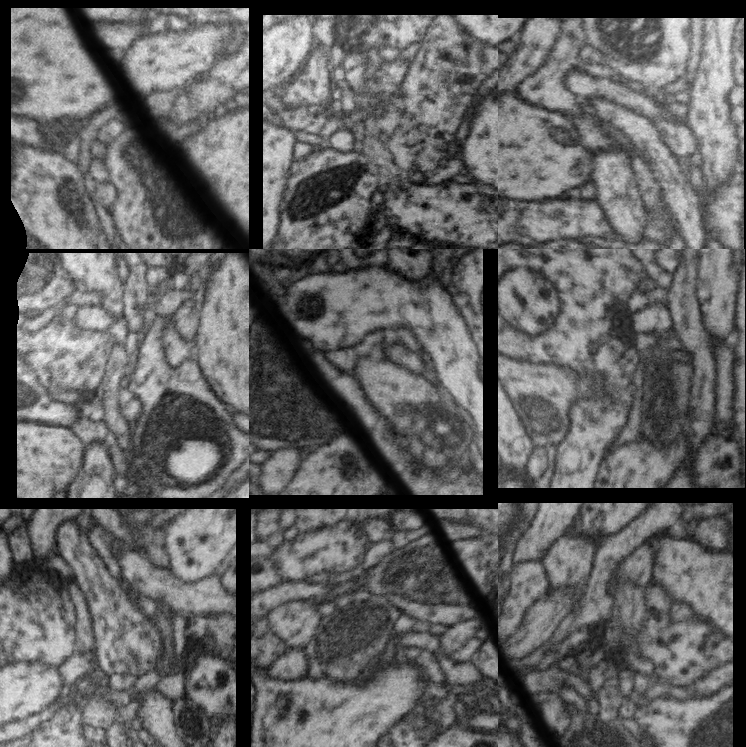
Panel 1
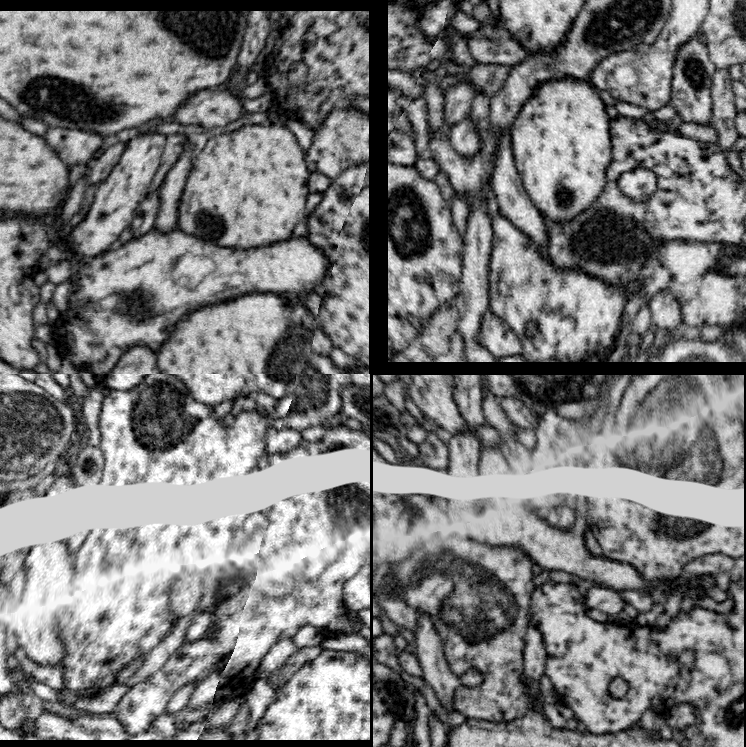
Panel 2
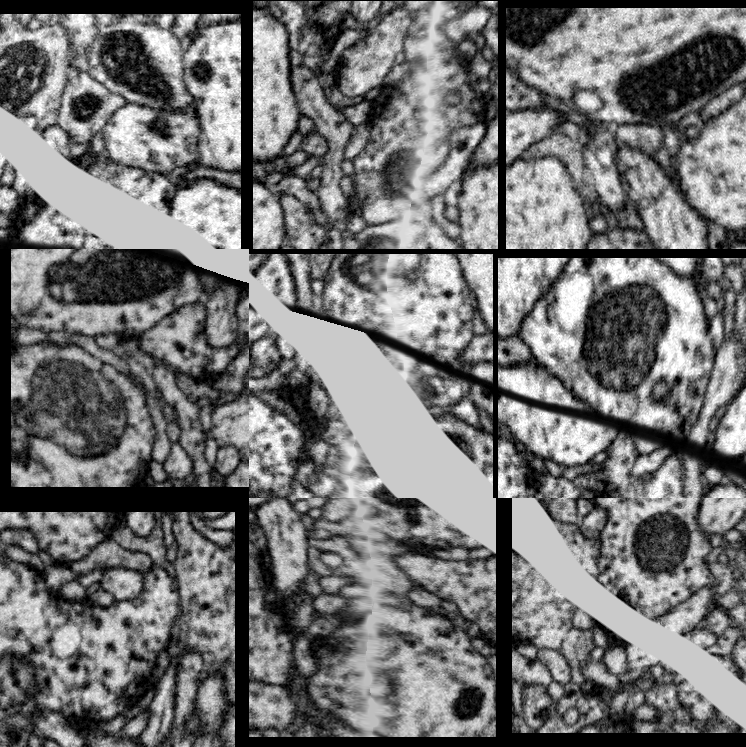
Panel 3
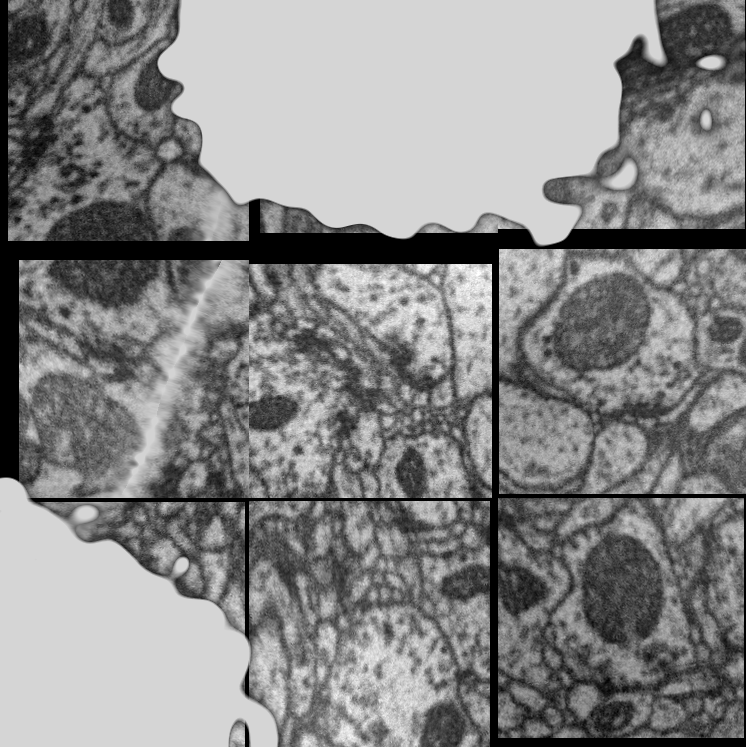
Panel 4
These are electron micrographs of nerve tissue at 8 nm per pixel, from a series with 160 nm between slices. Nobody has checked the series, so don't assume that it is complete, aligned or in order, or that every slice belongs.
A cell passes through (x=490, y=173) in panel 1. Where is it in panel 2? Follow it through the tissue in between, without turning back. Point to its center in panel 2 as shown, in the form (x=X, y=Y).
(x=561, y=148)

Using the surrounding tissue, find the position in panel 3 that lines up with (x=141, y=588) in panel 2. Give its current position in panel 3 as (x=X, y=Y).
(x=614, y=533)

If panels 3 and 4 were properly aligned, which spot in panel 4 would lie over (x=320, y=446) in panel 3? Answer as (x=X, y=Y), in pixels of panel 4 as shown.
(x=345, y=410)

